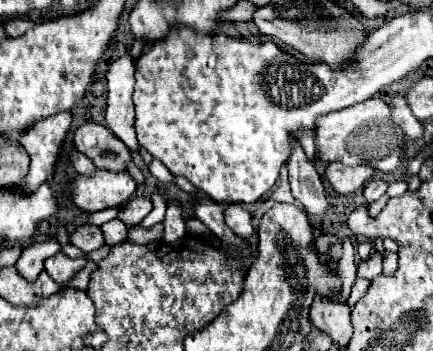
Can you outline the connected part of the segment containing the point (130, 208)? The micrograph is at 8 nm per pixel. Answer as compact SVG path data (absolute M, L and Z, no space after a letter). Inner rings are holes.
M135 197L123 207L123 211L119 213L119 219L121 219L125 225L137 225L137 223L139 223L143 217L147 217L151 211L153 211L153 204L150 199L146 197Z

